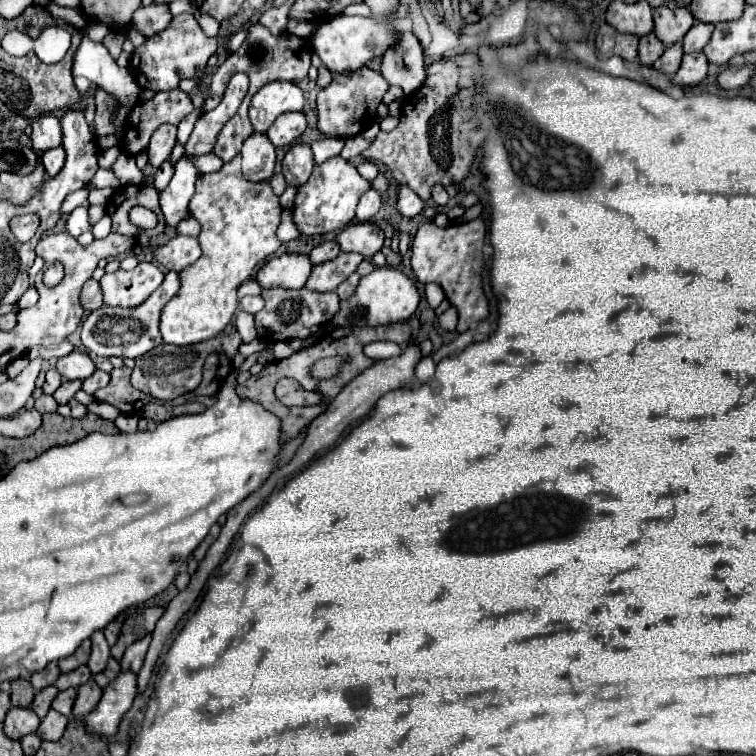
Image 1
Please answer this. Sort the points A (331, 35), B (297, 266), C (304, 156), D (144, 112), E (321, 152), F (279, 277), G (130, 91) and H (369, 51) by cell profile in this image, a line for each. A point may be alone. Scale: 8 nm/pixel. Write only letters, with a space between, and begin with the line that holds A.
A H
B F
C
D
E
G

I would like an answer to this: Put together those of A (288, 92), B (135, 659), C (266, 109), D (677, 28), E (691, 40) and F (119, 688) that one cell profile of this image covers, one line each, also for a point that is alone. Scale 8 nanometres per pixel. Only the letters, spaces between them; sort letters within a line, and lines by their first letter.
A C
B
D
E
F

